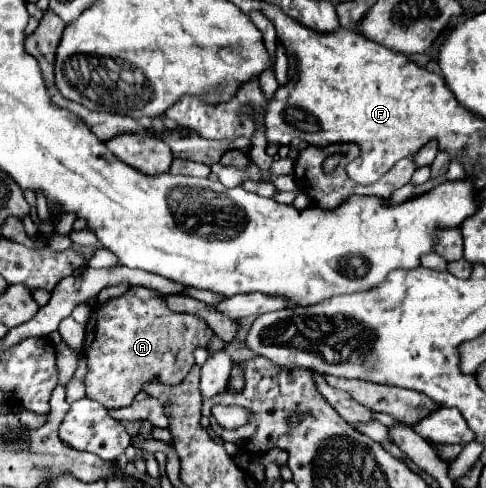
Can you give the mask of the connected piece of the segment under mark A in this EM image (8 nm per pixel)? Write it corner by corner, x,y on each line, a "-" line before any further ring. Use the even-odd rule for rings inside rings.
130,286
126,294
92,308
82,346
88,366
84,376
86,398
114,410
132,404
144,384
152,380
176,386
194,366
194,348
208,346
212,336
214,332
198,316
172,312
160,292
144,286

